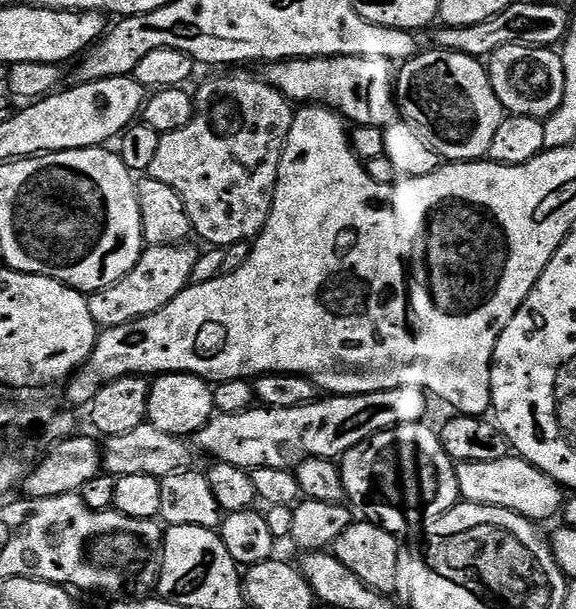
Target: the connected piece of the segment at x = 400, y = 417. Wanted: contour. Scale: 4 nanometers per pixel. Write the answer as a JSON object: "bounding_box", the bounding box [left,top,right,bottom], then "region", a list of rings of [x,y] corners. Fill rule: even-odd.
{"bounding_box":[191,388,430,468],"region":[[[396,388],[358,396],[318,398],[311,404],[290,408],[254,406],[239,414],[214,414],[191,437],[191,444],[210,461],[254,468],[284,468],[289,456],[318,456],[336,461],[380,432],[397,424],[420,424],[426,419],[430,397],[421,388]],[[325,399],[325,400],[324,400]],[[197,447],[197,448],[196,448]]]}

